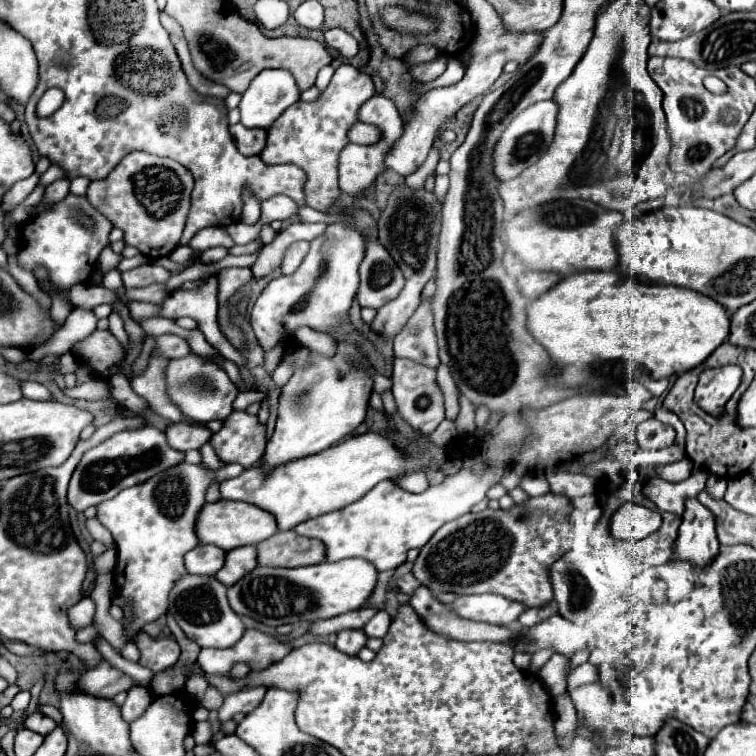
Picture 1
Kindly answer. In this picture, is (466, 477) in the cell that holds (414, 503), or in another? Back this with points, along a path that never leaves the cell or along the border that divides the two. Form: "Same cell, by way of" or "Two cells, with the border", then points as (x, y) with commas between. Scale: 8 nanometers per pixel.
Same cell, by way of (439, 499)

